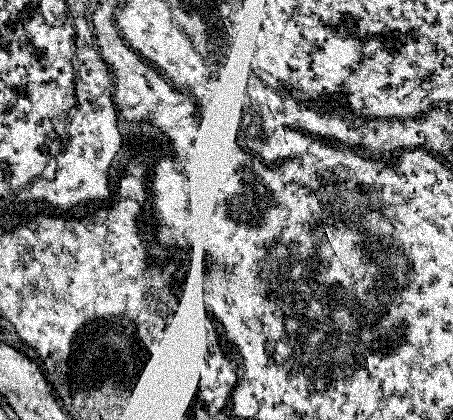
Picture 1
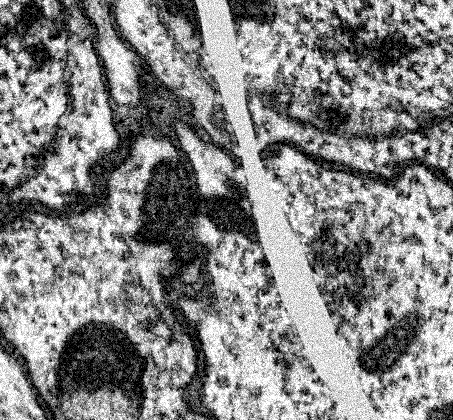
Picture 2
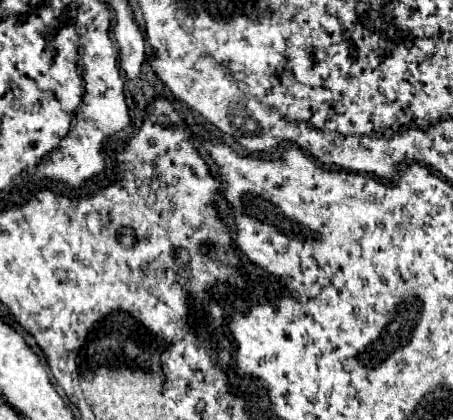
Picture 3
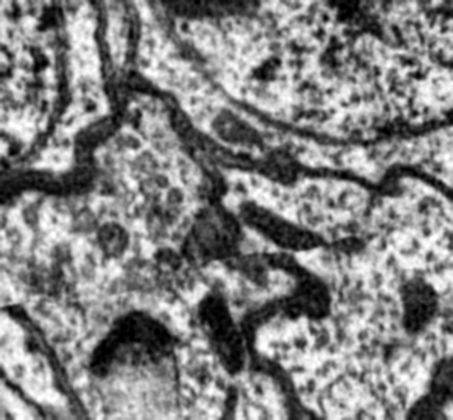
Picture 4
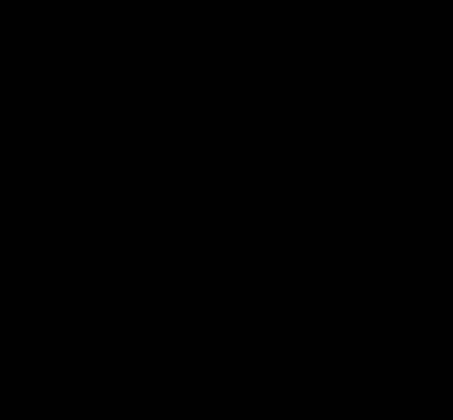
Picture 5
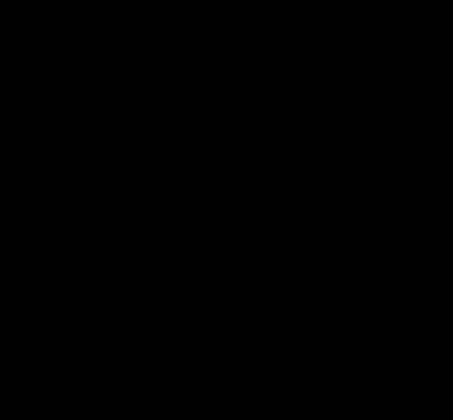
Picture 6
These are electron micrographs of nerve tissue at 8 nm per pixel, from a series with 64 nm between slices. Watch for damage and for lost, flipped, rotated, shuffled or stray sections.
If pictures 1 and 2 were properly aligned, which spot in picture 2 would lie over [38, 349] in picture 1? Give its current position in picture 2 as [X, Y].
[27, 354]

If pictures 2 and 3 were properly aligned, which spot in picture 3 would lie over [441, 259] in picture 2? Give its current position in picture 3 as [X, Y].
[436, 257]

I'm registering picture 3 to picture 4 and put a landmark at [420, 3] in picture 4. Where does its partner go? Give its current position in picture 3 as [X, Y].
[434, 0]

